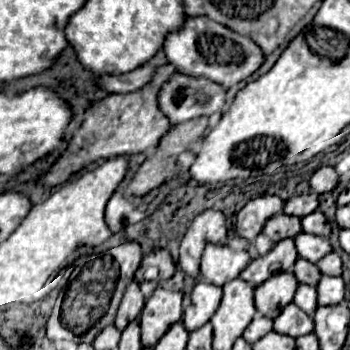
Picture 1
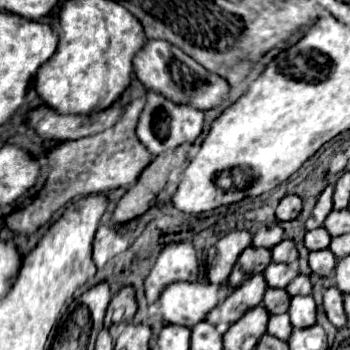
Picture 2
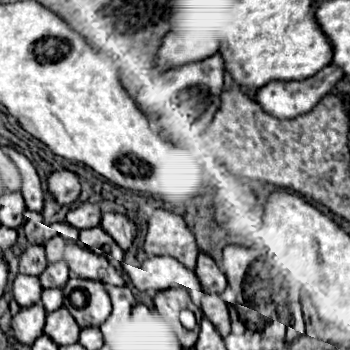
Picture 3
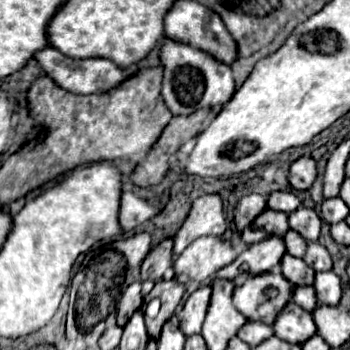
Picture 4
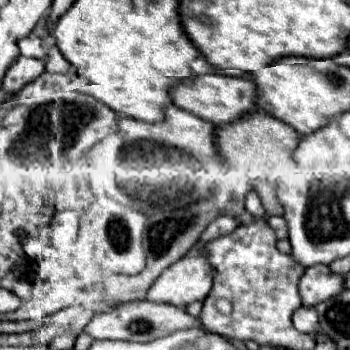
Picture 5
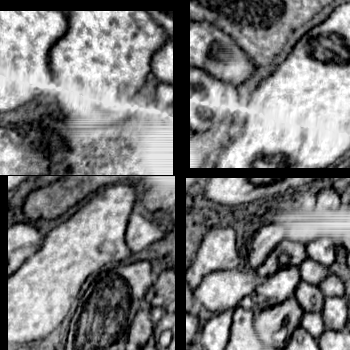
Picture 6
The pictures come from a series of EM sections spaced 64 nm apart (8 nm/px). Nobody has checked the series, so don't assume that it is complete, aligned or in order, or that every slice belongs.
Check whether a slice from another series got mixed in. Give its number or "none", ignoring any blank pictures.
5

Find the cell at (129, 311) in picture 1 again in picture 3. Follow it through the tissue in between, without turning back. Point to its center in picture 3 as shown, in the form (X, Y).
(214, 309)

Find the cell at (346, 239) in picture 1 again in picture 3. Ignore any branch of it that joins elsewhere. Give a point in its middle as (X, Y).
(6, 237)

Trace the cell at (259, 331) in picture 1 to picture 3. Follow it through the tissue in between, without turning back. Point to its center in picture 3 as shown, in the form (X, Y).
(90, 338)

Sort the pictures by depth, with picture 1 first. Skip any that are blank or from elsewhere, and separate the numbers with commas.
1, 2, 6, 4, 3

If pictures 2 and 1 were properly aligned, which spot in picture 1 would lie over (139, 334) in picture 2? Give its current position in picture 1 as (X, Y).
(168, 295)

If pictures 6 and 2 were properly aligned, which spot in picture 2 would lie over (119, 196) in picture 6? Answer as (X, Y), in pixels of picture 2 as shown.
(78, 209)

